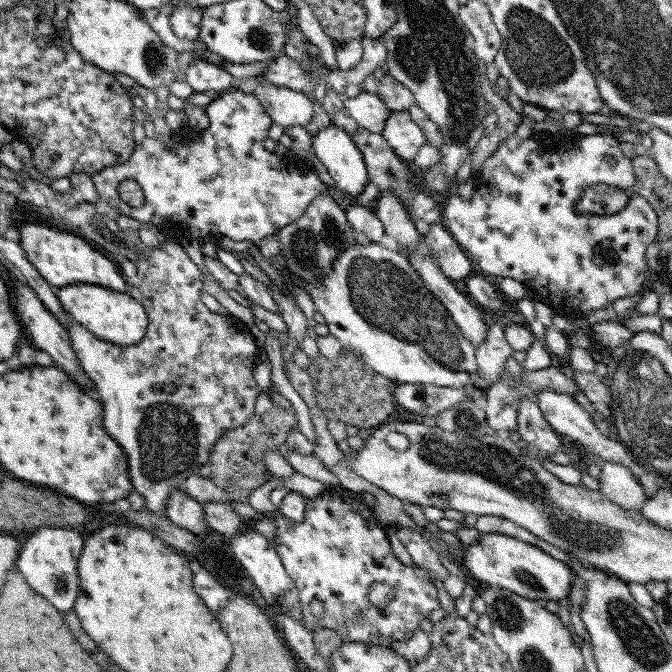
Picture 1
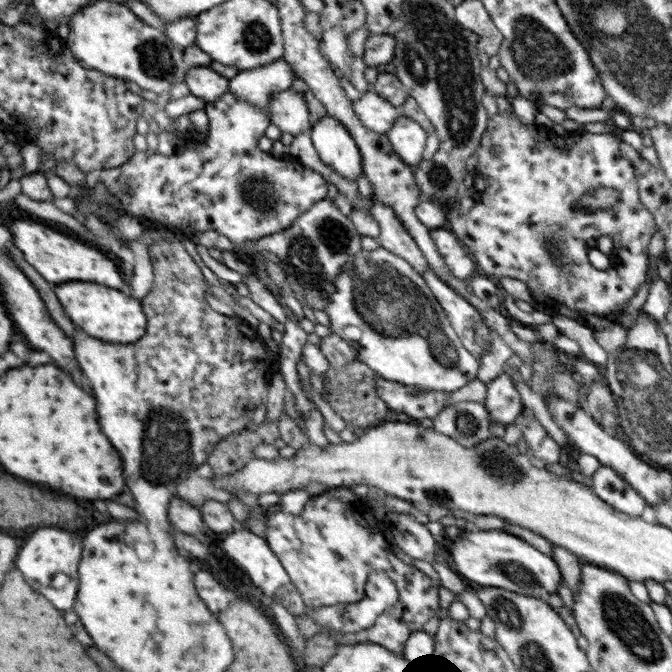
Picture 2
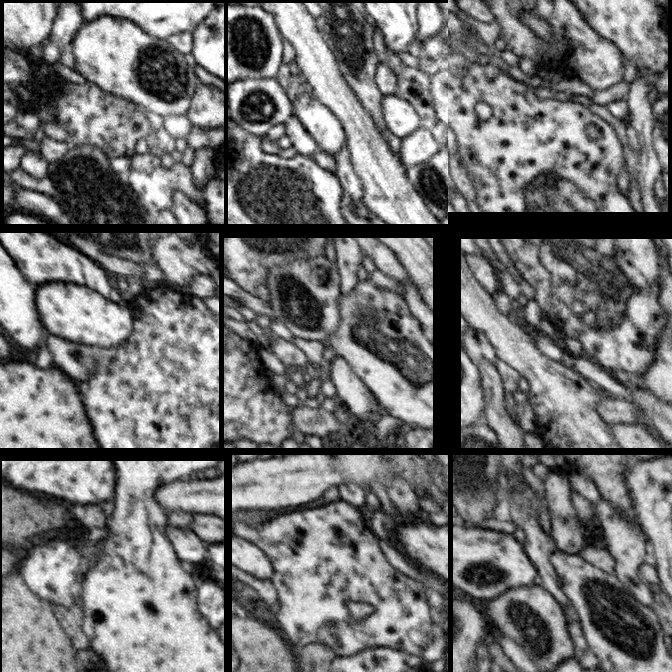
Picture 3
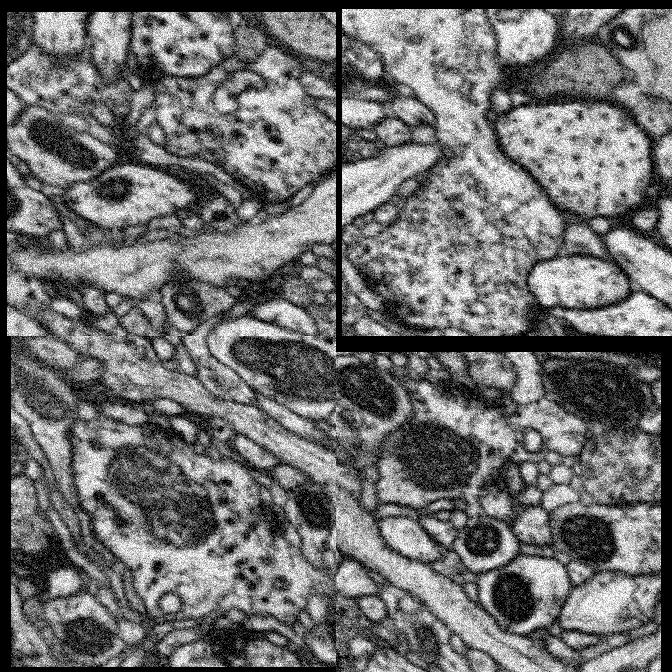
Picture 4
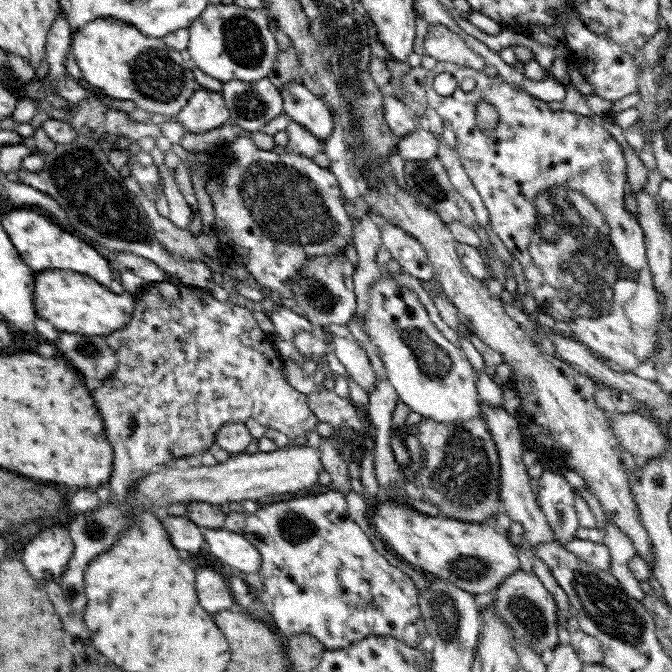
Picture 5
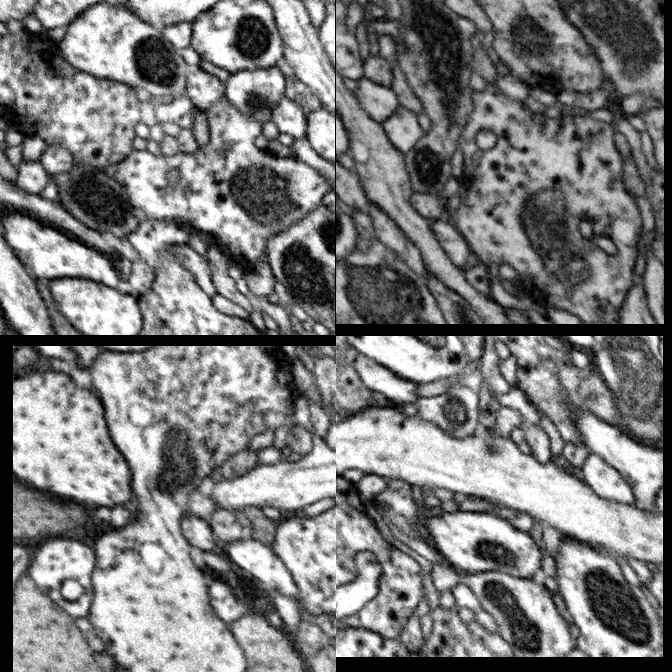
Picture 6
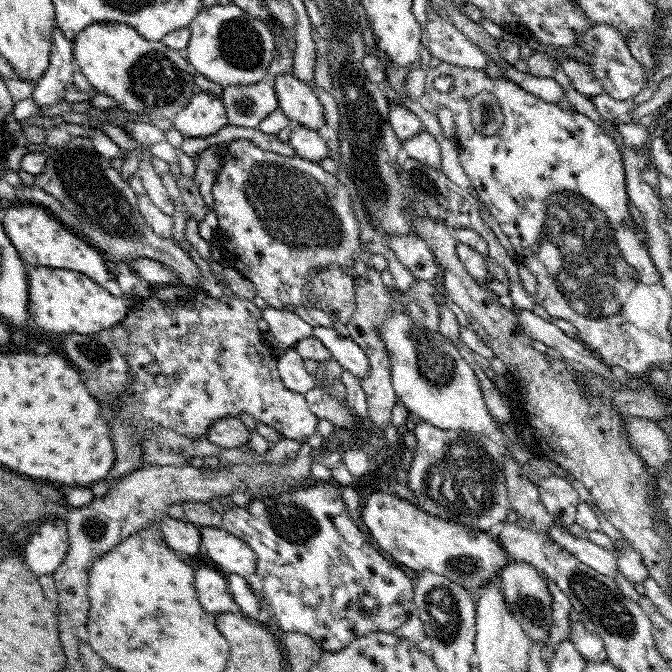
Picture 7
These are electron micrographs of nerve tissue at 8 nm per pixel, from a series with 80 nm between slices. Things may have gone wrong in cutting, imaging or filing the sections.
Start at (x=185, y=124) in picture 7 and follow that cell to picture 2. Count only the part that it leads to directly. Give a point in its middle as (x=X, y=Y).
(x=203, y=81)

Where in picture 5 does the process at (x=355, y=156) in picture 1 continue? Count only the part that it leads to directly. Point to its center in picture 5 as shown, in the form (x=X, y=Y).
(x=300, y=104)

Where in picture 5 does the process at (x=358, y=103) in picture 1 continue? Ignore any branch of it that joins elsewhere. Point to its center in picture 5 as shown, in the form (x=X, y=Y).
(x=402, y=121)

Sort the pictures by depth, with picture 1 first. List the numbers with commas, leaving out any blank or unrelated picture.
1, 2, 6, 4, 3, 5, 7

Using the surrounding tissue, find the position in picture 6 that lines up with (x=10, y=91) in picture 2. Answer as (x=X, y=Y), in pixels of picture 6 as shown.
(x=8, y=90)

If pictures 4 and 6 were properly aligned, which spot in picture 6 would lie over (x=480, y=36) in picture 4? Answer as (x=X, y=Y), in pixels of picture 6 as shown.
(x=107, y=583)

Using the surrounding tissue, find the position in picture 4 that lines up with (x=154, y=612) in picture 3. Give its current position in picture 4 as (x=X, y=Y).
(x=416, y=33)

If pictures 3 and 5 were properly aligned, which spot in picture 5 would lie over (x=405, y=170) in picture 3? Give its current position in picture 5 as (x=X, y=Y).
(x=401, y=167)

